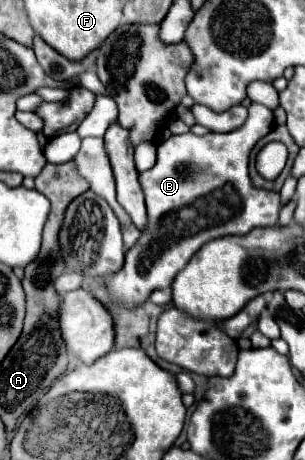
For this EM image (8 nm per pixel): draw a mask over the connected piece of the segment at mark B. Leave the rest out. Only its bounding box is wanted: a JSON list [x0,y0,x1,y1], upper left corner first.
[105,103,281,309]

